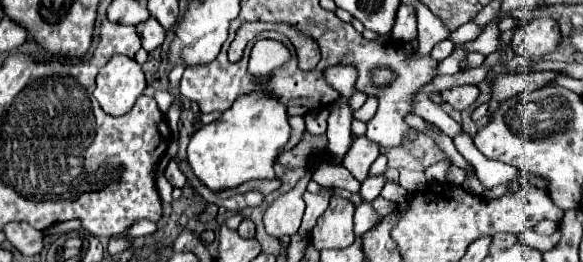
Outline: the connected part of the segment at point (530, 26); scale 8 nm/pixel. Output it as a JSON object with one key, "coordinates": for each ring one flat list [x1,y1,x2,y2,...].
{"coordinates":[[539,17,521,25,512,37,511,45,517,55,537,59,545,53,555,51,559,41,561,41,561,33,557,21,551,17]]}

